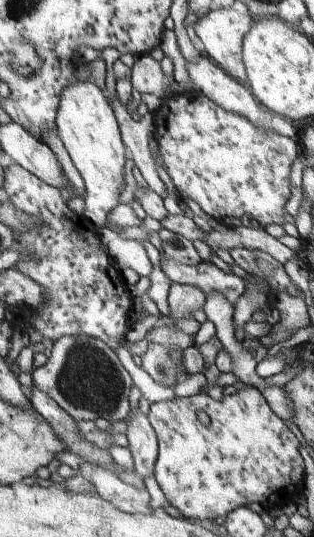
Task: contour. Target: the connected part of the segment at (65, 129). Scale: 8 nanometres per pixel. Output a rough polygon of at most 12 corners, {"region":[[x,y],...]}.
{"region":[[92,78],[60,92],[57,134],[99,230],[128,170],[117,119]]}

